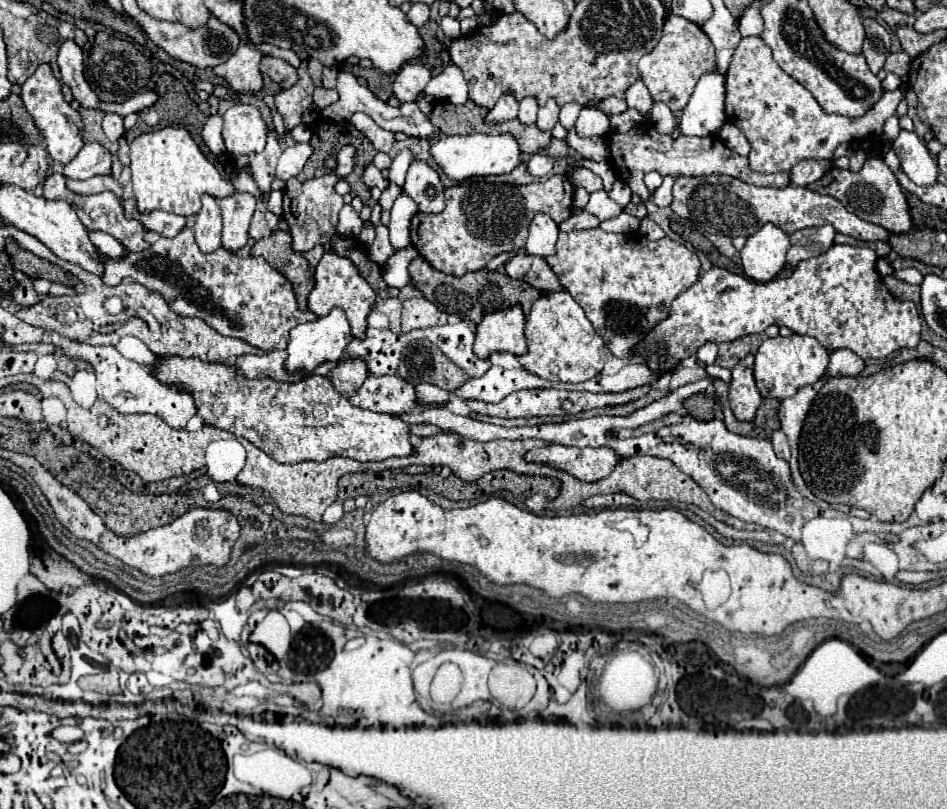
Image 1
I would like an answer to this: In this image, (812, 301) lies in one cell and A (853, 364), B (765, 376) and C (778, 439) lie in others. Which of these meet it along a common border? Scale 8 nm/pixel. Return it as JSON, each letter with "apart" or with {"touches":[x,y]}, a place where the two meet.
{"A":{"touches":[849,350]},"B":{"touches":[813,338]},"C":"apart"}

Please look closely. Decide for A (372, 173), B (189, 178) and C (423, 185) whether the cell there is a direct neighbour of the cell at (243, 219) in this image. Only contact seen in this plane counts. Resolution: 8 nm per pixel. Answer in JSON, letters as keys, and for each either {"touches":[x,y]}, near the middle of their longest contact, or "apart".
{"A":"apart","B":{"touches":[227,195]},"C":"apart"}

